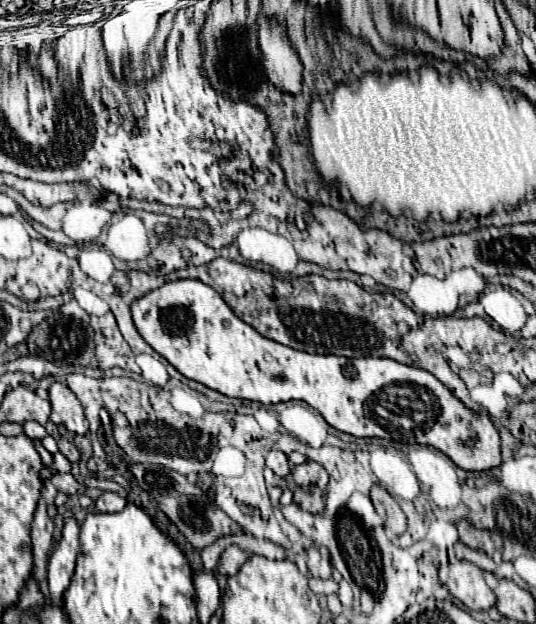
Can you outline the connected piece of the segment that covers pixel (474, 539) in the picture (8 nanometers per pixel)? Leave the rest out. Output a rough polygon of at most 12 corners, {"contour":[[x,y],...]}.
{"contour":[[458,522],[466,546],[486,554],[502,549],[496,530],[480,530]]}

